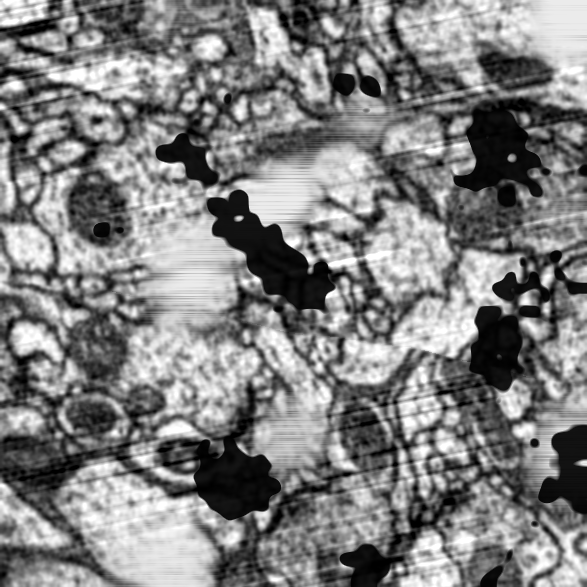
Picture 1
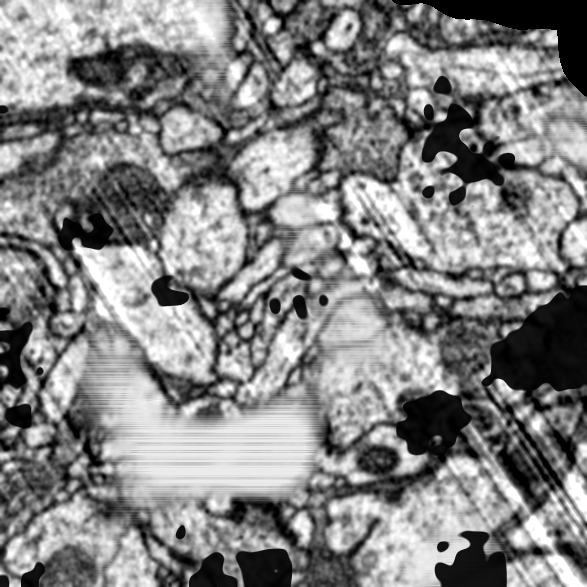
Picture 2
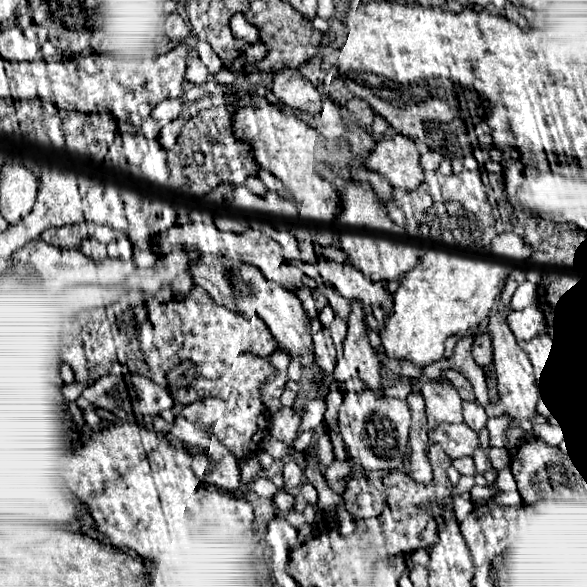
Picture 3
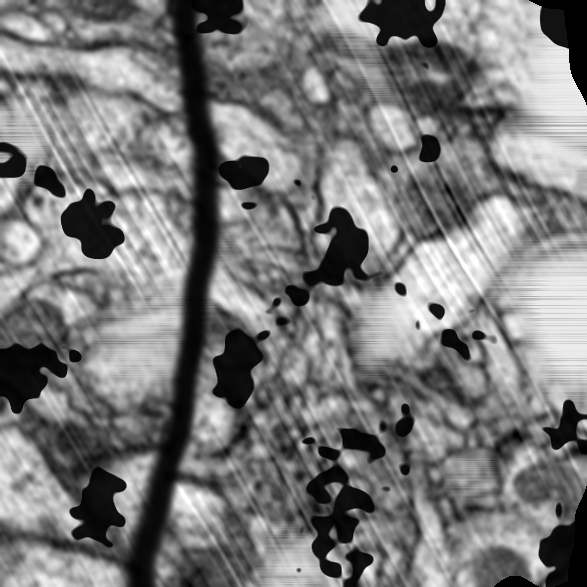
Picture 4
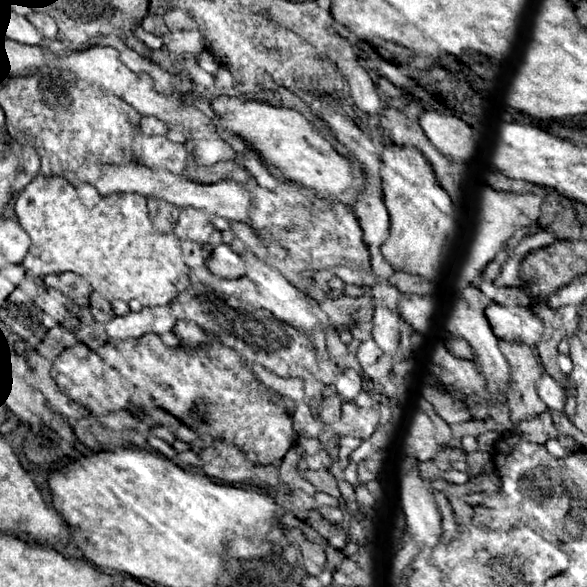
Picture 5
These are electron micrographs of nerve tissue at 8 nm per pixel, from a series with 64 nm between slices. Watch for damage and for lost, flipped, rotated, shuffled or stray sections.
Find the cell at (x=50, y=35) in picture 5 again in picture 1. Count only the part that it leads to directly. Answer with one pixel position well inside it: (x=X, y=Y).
(x=69, y=22)

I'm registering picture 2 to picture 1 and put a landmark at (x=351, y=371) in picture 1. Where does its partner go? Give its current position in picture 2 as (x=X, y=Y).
(x=212, y=375)

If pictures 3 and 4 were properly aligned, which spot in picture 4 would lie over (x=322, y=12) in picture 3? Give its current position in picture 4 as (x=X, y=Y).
(x=295, y=15)

